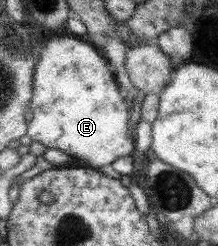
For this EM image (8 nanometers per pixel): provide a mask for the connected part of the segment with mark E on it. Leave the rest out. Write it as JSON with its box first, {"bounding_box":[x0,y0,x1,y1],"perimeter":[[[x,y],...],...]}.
{"bounding_box":[27,35,137,170],"perimeter":[[[57,35],[47,40],[35,65],[32,88],[33,97],[28,106],[33,119],[28,124],[27,136],[33,141],[44,144],[47,149],[59,148],[72,158],[81,158],[95,170],[101,170],[116,158],[137,155],[134,139],[127,128],[131,102],[123,96],[111,64],[103,55],[99,55],[93,44],[81,41],[78,36]]]}

